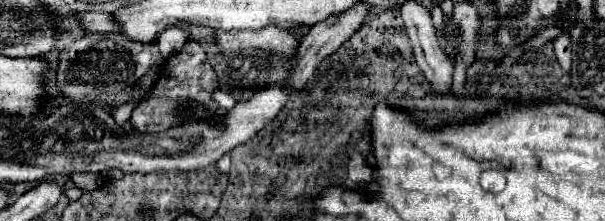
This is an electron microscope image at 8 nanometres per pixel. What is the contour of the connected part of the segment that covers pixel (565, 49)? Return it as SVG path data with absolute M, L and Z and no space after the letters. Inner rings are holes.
M562 32L558 38L554 38L552 44L554 44L554 52L556 52L556 58L558 58L560 66L562 66L564 70L570 70L570 62L572 62L572 58L570 58L570 48L572 48L570 34Z

